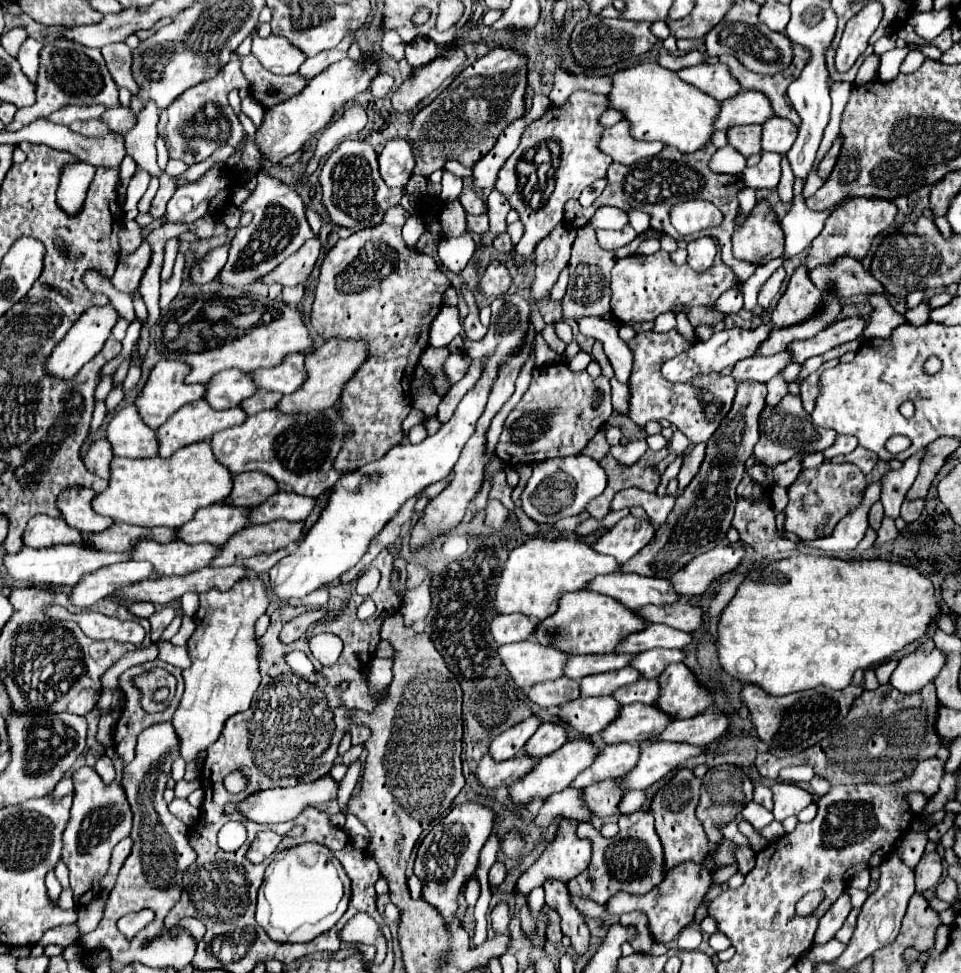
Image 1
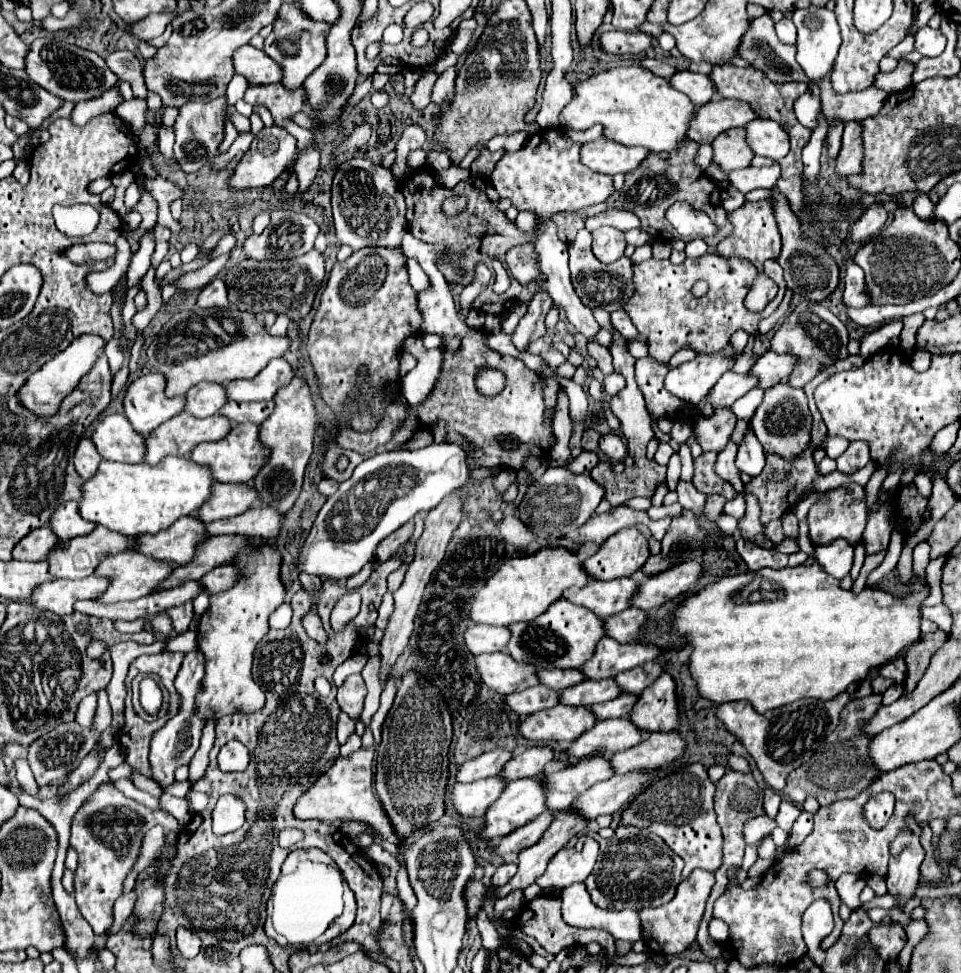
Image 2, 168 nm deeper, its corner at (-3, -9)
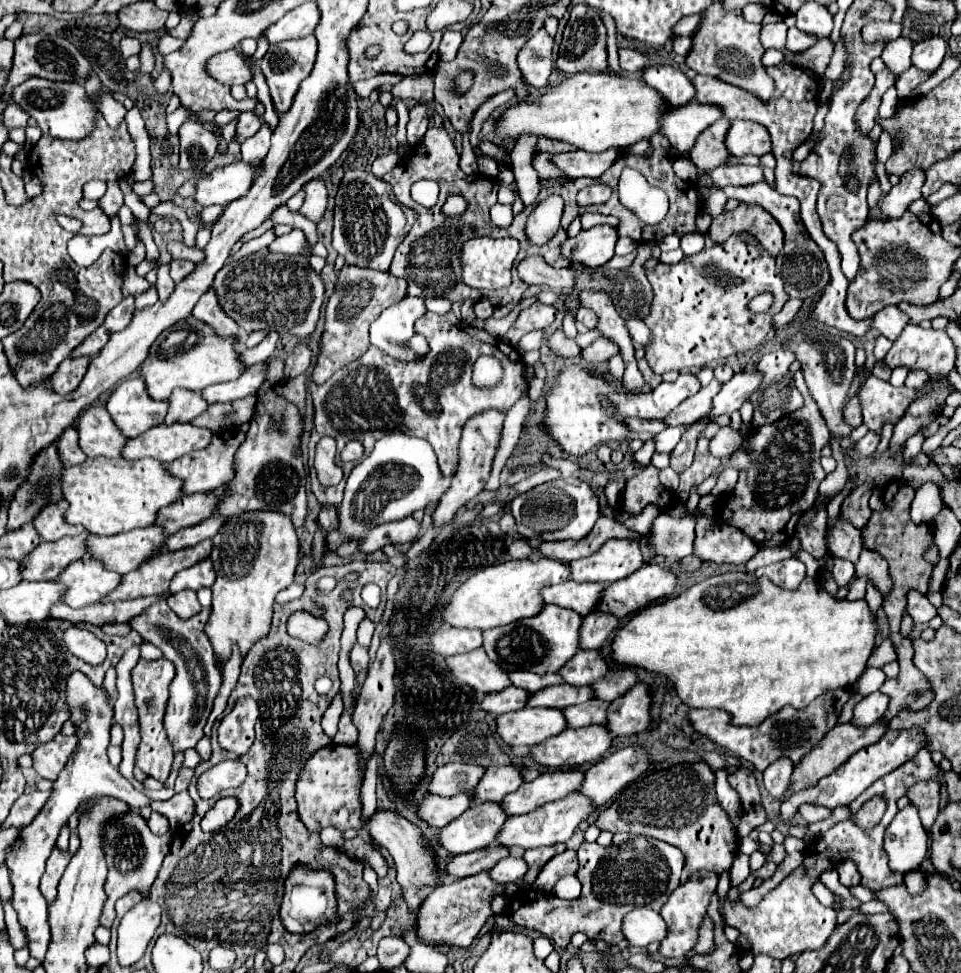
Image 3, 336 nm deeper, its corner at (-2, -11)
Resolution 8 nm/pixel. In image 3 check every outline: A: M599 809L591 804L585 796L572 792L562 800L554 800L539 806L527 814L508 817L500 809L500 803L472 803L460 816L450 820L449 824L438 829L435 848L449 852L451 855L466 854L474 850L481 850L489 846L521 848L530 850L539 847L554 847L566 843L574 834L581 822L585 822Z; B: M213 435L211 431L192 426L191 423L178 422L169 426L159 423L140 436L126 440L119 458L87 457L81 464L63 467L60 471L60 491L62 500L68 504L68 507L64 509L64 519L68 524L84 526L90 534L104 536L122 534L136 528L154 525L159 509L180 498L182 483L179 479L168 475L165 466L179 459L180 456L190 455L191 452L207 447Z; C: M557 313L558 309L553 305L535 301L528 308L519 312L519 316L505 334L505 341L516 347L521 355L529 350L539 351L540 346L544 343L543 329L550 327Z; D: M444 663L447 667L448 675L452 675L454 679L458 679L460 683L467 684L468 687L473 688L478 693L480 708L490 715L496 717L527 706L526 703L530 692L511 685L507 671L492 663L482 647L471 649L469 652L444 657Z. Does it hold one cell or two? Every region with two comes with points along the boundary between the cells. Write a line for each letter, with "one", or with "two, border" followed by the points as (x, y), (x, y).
A: two, border (507, 816), (495, 834), (491, 842), (492, 845)
B: two, border (120, 457), (132, 460), (148, 456), (156, 459), (164, 466)
C: two, border (542, 331), (533, 330), (523, 335), (516, 342), (516, 346)
D: two, border (510, 685), (498, 691), (488, 692), (479, 696)

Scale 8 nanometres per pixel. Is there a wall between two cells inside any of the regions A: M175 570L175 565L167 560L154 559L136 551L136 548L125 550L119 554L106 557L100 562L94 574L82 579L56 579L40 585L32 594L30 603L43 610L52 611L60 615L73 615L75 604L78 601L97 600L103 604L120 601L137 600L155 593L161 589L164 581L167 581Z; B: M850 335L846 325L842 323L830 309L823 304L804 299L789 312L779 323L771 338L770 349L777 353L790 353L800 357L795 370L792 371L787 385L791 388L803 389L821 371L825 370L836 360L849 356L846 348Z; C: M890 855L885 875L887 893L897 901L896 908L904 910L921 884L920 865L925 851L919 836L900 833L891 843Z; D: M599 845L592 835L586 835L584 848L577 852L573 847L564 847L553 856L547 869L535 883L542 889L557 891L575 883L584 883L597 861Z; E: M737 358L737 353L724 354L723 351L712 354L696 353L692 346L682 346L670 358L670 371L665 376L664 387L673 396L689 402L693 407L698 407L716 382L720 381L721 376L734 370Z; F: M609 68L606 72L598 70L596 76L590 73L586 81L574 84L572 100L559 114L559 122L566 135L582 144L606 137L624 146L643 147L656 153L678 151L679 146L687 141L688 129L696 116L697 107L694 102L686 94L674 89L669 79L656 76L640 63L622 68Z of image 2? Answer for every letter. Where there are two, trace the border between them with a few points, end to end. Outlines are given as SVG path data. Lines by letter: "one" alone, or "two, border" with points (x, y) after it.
A: two, border (94, 573), (108, 577), (111, 580), (99, 600)
B: one
C: one
D: one
E: two, border (697, 353), (693, 358), (679, 363), (670, 369)
F: two, border (564, 128), (567, 126), (581, 130), (599, 123), (603, 127), (603, 136)

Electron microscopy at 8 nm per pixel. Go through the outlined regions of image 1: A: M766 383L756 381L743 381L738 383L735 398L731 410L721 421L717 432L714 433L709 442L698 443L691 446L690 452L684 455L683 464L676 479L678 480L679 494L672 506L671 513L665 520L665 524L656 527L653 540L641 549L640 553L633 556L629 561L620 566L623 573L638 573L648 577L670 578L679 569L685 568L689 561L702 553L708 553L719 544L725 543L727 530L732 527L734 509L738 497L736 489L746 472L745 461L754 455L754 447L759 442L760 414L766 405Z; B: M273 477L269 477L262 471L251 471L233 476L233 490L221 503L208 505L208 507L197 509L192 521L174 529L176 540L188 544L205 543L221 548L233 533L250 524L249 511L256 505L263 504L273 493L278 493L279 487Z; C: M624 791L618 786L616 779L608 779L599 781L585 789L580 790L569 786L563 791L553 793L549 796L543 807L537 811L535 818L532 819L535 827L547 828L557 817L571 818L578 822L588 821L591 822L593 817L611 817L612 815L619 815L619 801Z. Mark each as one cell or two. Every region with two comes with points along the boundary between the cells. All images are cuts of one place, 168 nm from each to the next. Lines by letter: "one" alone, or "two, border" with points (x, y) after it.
A: two, border (706, 442), (704, 458), (697, 472), (684, 488), (679, 491)
B: two, border (221, 502), (235, 505), (249, 508)
C: two, border (582, 790), (580, 798), (594, 816)

